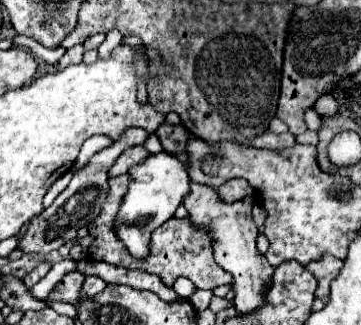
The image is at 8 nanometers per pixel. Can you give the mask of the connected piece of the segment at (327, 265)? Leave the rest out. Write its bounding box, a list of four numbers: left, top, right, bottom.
[306,255,344,303]

